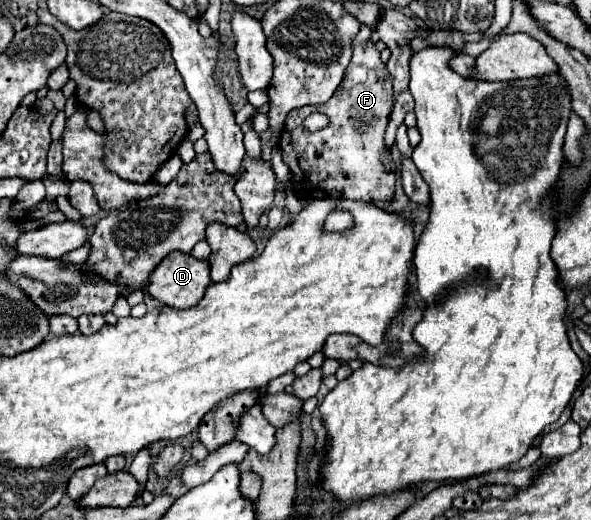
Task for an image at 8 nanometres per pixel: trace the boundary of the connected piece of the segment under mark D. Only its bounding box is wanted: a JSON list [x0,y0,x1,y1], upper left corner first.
[150,252,210,308]

